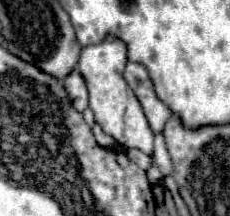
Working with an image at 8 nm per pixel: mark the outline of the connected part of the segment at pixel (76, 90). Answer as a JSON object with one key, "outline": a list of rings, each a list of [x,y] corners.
{"outline":[[[71,71],[65,79],[63,79],[63,87],[67,89],[75,109],[83,111],[87,107],[87,85],[85,85],[85,79],[81,77],[81,73],[77,71]]]}

